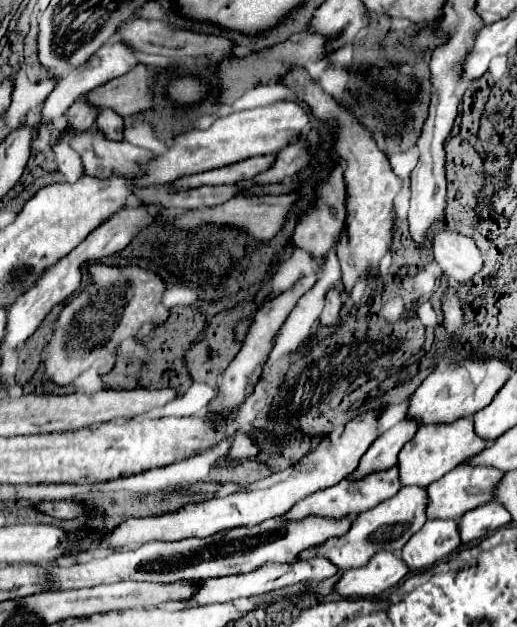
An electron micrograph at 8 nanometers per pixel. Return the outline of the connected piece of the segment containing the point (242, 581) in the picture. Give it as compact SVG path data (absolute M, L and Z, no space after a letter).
M314 557L308 561L296 561L296 563L276 563L276 565L264 565L260 569L254 569L252 573L246 575L230 575L230 577L218 577L218 579L206 579L200 591L186 603L186 607L194 605L212 605L212 603L228 603L238 597L252 597L252 595L262 595L274 589L282 589L288 585L296 583L310 583L310 581L322 581L332 575L336 575L338 569L328 561L328 557Z

